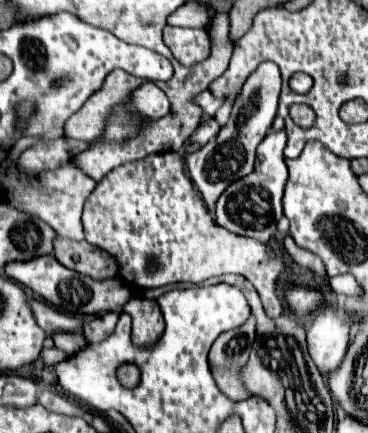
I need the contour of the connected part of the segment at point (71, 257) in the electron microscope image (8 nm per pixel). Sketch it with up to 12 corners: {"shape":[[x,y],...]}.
{"shape":[[57,236],[53,256],[95,280],[117,276],[115,260],[87,240]]}

